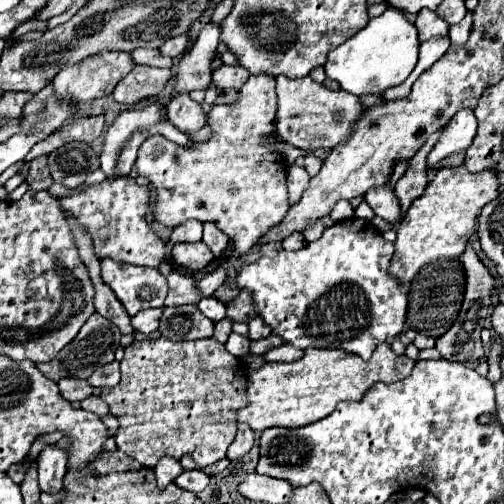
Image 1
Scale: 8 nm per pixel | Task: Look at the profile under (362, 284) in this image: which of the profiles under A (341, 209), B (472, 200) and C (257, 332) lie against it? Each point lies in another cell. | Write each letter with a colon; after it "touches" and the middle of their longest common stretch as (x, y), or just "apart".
A: touches (345, 219)
B: touches (389, 265)
C: touches (266, 323)

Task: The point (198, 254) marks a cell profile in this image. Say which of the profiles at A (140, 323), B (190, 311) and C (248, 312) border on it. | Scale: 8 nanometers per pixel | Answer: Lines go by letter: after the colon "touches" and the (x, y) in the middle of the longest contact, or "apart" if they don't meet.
A: apart
B: apart
C: apart

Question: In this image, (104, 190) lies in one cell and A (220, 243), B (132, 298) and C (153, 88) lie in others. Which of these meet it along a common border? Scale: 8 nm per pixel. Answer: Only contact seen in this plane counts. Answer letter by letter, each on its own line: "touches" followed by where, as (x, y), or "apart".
A: touches (202, 232)
B: touches (128, 263)
C: apart

